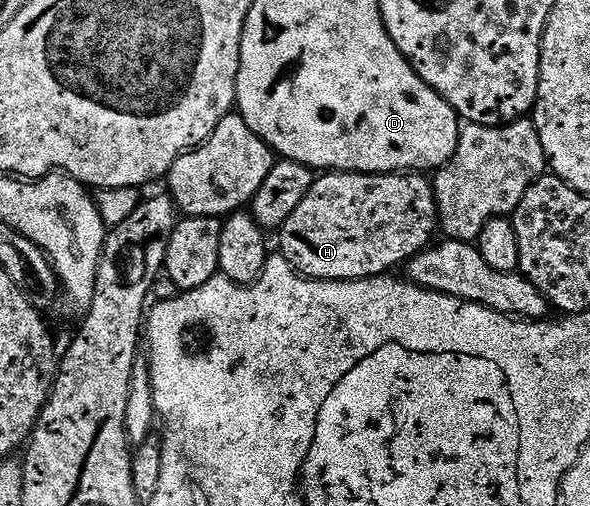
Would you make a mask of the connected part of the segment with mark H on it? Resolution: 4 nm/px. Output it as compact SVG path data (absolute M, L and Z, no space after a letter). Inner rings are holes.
M326 171L315 180L314 185L308 191L308 201L302 201L289 219L287 219L288 229L280 229L280 239L282 246L280 252L288 259L288 263L297 273L316 281L363 281L366 277L380 277L394 271L394 268L421 253L435 240L434 229L439 228L438 201L434 197L434 187L429 176L418 171L406 171L403 173L388 173L385 175L371 175L369 173L352 173L349 171Z

